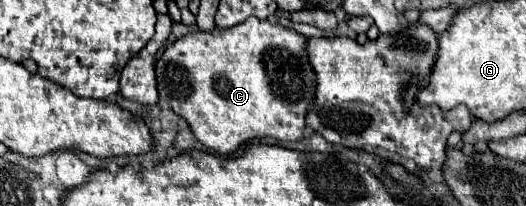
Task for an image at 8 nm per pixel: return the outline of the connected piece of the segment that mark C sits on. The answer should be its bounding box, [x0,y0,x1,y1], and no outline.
[156,17,316,155]

